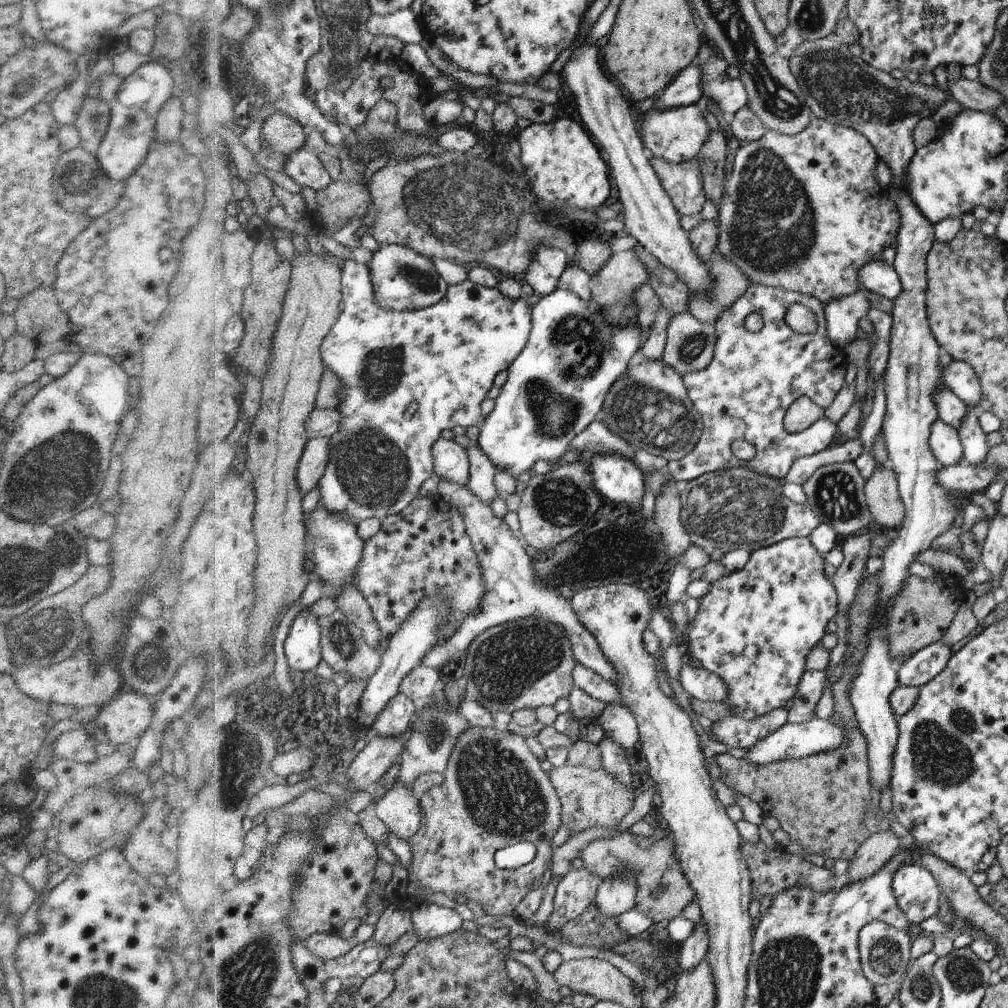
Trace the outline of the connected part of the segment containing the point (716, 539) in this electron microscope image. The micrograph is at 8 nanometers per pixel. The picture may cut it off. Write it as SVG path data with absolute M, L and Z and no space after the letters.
M746 466L705 473L694 480L680 484L680 522L688 531L692 545L701 547L714 561L722 560L732 550L744 549L749 553L772 546L781 540L808 537L821 523L805 504L794 504L784 493L784 484L778 479L757 473Z

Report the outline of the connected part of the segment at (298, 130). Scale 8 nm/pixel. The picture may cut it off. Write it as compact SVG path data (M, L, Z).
M280 110L266 120L262 136L265 149L275 156L290 157L308 142L304 125Z

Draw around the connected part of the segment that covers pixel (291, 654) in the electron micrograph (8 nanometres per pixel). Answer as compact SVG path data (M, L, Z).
M309 608L302 610L294 620L285 642L285 652L292 670L310 672L322 664L323 630L320 617L312 615Z

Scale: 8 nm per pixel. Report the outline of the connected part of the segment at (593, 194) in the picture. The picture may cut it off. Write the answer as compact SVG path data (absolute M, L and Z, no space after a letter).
M555 118L546 123L531 123L525 129L519 129L515 137L521 148L522 168L528 178L523 183L534 188L540 212L554 214L566 206L594 211L604 205L612 192L610 178L606 174L608 170L598 148L578 122L570 118Z

